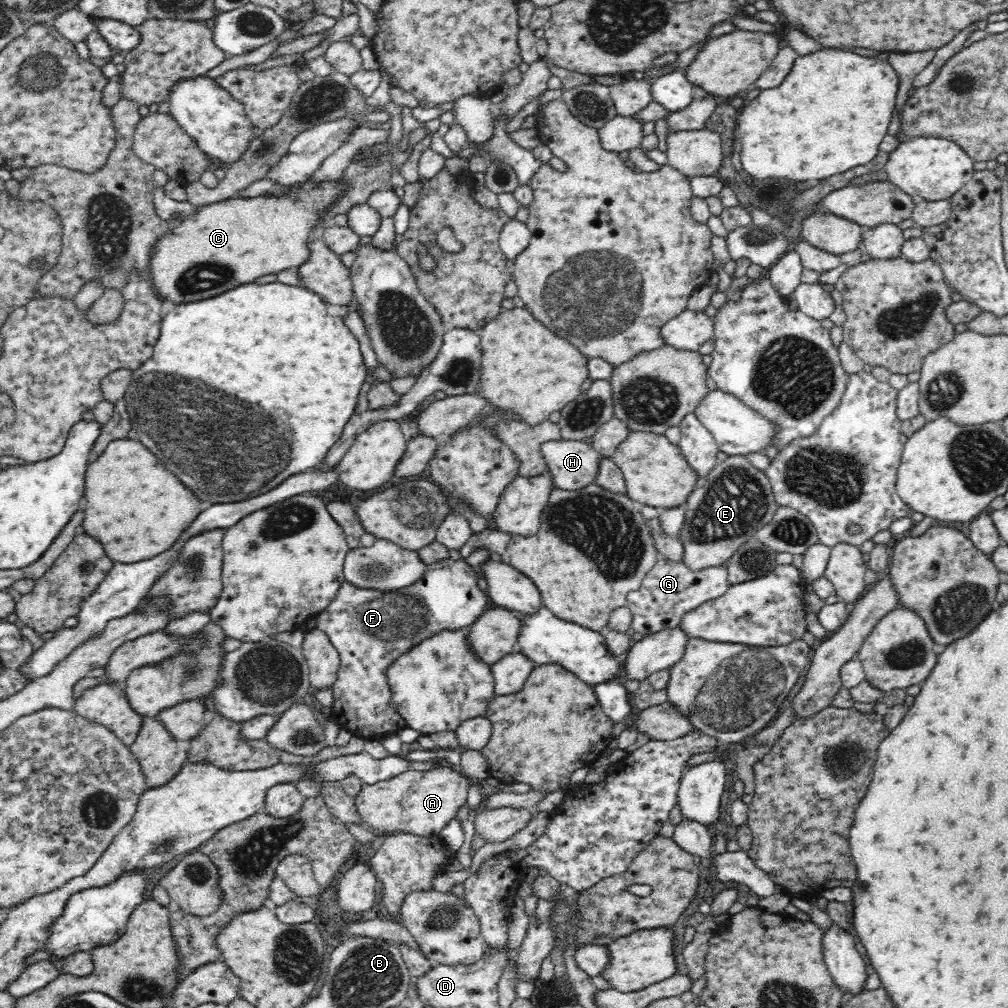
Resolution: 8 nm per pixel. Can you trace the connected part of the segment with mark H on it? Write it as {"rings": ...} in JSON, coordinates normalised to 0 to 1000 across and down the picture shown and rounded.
{"rings":[[[556,436],[542,438],[535,445],[551,485],[571,487],[589,479],[597,452],[586,440]]]}

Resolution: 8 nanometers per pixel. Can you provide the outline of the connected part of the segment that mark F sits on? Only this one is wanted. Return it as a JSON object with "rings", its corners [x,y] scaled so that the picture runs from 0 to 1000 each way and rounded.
{"rings":[[[446,553],[432,560],[423,561],[423,566],[417,575],[401,584],[371,586],[351,582],[347,577],[342,576],[327,598],[319,608],[313,611],[313,625],[325,631],[338,655],[334,669],[335,675],[329,683],[331,688],[329,712],[339,722],[362,734],[377,733],[402,721],[401,713],[392,702],[390,695],[389,685],[385,678],[385,662],[388,662],[396,651],[433,628],[466,623],[481,605],[487,602],[482,587],[474,583],[471,565],[460,555],[448,556]]]}

